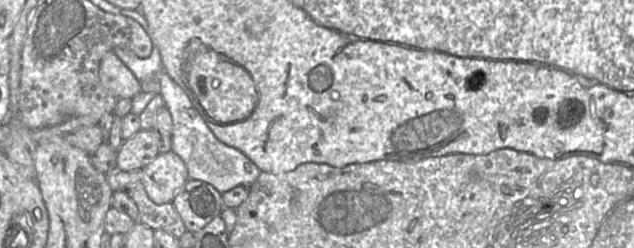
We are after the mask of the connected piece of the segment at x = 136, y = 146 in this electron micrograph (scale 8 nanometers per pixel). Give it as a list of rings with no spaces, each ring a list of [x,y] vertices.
[[[140,129],[117,151],[117,167],[123,171],[143,170],[159,154],[157,135],[152,130]]]

